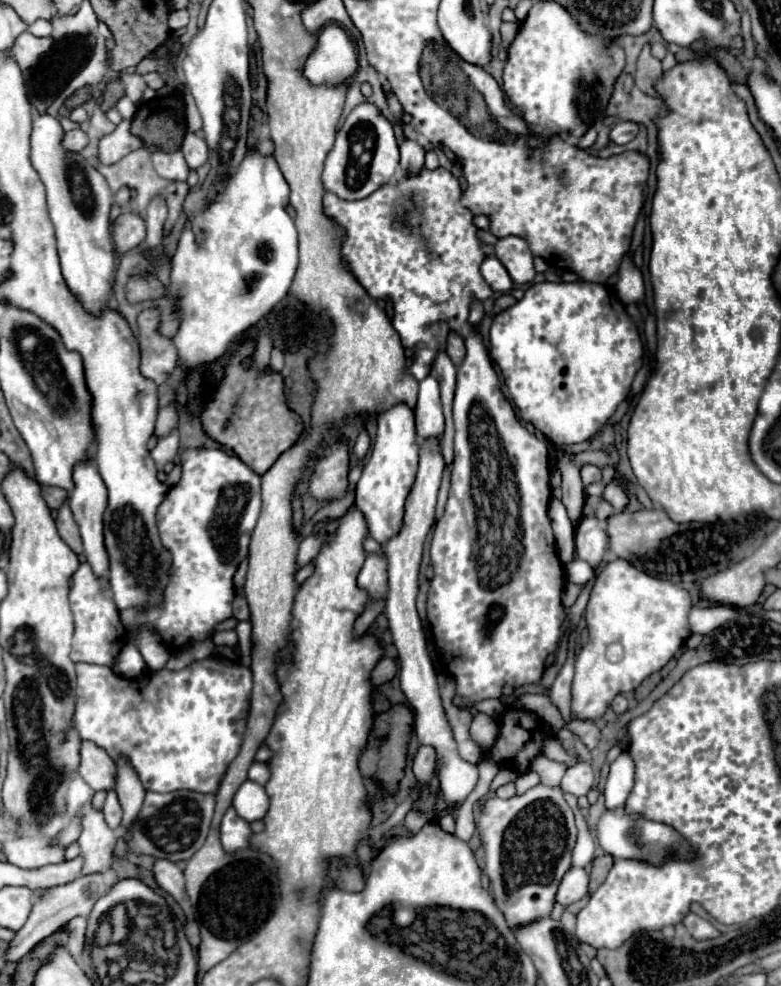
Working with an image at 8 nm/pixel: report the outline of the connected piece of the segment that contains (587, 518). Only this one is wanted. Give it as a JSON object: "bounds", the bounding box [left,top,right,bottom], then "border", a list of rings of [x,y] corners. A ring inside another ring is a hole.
{"bounds":[575,515,607,567],"border":[[[583,515],[575,529],[575,553],[579,559],[587,561],[591,567],[601,565],[607,549],[605,527],[599,525],[595,515]]]}

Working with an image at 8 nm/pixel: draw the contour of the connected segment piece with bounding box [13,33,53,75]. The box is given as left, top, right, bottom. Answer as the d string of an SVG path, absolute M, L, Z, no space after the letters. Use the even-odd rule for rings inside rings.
M21 33L13 47L13 55L21 65L21 71L27 75L29 69L35 67L35 63L51 49L51 45L53 45L51 37L35 37L29 33Z

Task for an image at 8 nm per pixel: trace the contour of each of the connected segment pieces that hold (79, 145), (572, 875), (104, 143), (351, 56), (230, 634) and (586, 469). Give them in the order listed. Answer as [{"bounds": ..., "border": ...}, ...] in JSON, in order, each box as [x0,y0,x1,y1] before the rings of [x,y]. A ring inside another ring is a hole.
[{"bounds":[61,129,87,151],"border":[[[73,129],[69,133],[63,135],[63,141],[61,145],[67,149],[67,151],[81,151],[85,145],[87,145],[87,135],[81,131],[81,129]]]},{"bounds":[555,867,589,907],"border":[[[571,867],[561,883],[559,883],[559,889],[557,889],[557,895],[555,895],[555,901],[561,903],[563,907],[579,901],[585,893],[587,893],[587,885],[589,885],[589,875],[585,873],[585,869],[581,867]]]},{"bounds":[97,119,143,165],"border":[[[123,119],[117,129],[109,135],[105,135],[101,141],[99,141],[99,153],[97,153],[97,161],[103,163],[103,165],[113,165],[117,163],[121,157],[125,157],[127,153],[139,149],[143,143],[139,137],[131,135],[129,131],[129,121]]]},{"bounds":[303,23,359,87],"border":[[[331,23],[321,29],[315,49],[305,59],[303,77],[317,87],[339,87],[351,81],[357,67],[359,63],[353,39],[341,25]]]},{"bounds":[211,630,238,647],"border":[[[235,630],[217,631],[217,633],[213,633],[211,639],[214,646],[216,647],[220,646],[233,647],[238,642],[238,637]]]},{"bounds":[581,465,601,485],"border":[[[583,465],[581,467],[581,479],[583,479],[583,485],[597,483],[597,481],[601,481],[601,469],[595,465]]]}]

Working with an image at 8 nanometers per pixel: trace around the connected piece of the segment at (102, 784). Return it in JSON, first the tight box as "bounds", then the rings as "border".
{"bounds":[79,741,117,791],"border":[[[83,741],[79,775],[93,791],[111,791],[117,781],[117,765],[113,759],[91,741]]]}

